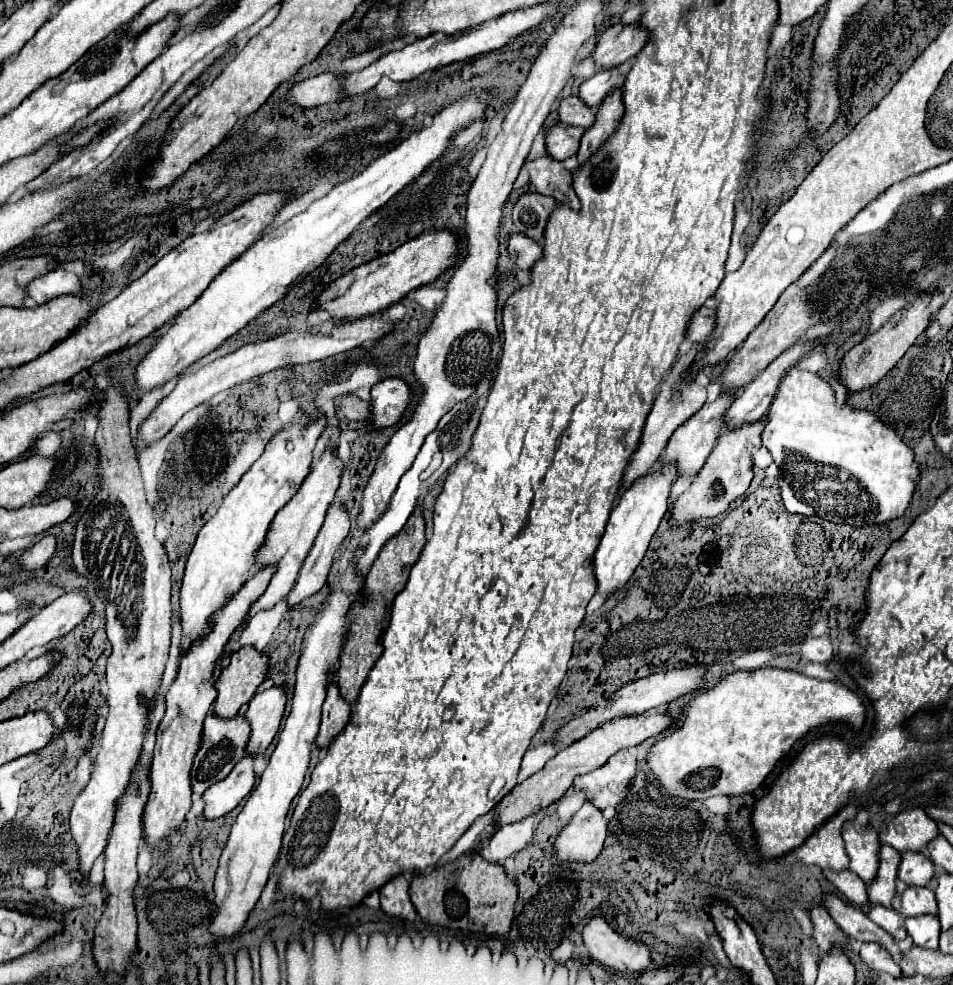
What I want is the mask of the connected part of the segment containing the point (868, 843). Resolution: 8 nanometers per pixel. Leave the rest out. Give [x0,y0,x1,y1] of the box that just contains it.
[843,822,881,884]

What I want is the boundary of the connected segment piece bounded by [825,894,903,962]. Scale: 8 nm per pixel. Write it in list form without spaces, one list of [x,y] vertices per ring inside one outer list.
[[[831,894],[825,898],[825,908],[847,936],[859,942],[877,942],[883,950],[887,950],[893,956],[895,962],[901,960],[903,952],[895,944],[895,940],[889,934],[885,934],[885,930],[881,930],[875,922],[871,922],[859,908],[853,908]]]

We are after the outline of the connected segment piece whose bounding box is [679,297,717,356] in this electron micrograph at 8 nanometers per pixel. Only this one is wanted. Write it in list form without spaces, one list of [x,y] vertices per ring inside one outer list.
[[[711,297],[693,314],[693,318],[691,318],[689,324],[687,324],[685,338],[683,338],[681,346],[679,346],[679,354],[681,354],[681,356],[683,356],[685,352],[689,352],[695,344],[703,344],[703,342],[709,338],[709,334],[711,334],[711,330],[713,330],[713,326],[715,326],[716,307],[717,300]]]

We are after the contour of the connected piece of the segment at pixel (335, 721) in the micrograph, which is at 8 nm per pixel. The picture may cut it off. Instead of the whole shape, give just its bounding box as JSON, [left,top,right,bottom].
[317,676,351,748]

